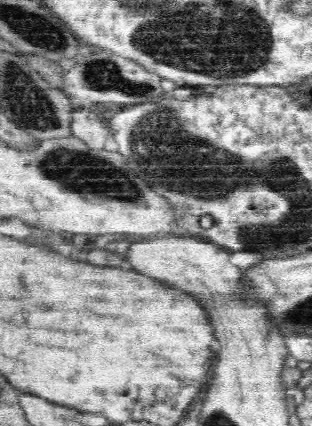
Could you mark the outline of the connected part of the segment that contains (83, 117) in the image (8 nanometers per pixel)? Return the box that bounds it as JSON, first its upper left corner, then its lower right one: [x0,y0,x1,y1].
[71,105,110,151]

